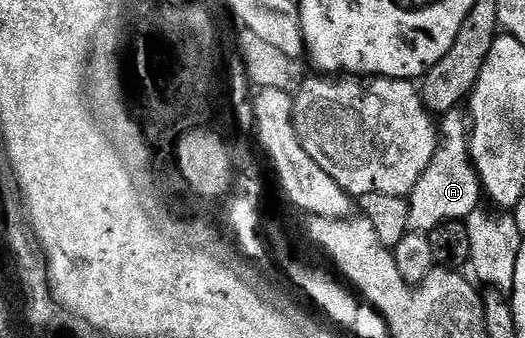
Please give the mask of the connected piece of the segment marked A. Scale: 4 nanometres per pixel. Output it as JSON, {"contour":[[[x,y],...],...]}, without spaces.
{"contour":[[[452,108],[441,115],[438,124],[438,143],[434,158],[415,183],[408,197],[410,208],[409,231],[429,233],[434,227],[451,220],[465,220],[475,209],[481,207],[483,188],[468,153],[470,126],[467,113]]]}

